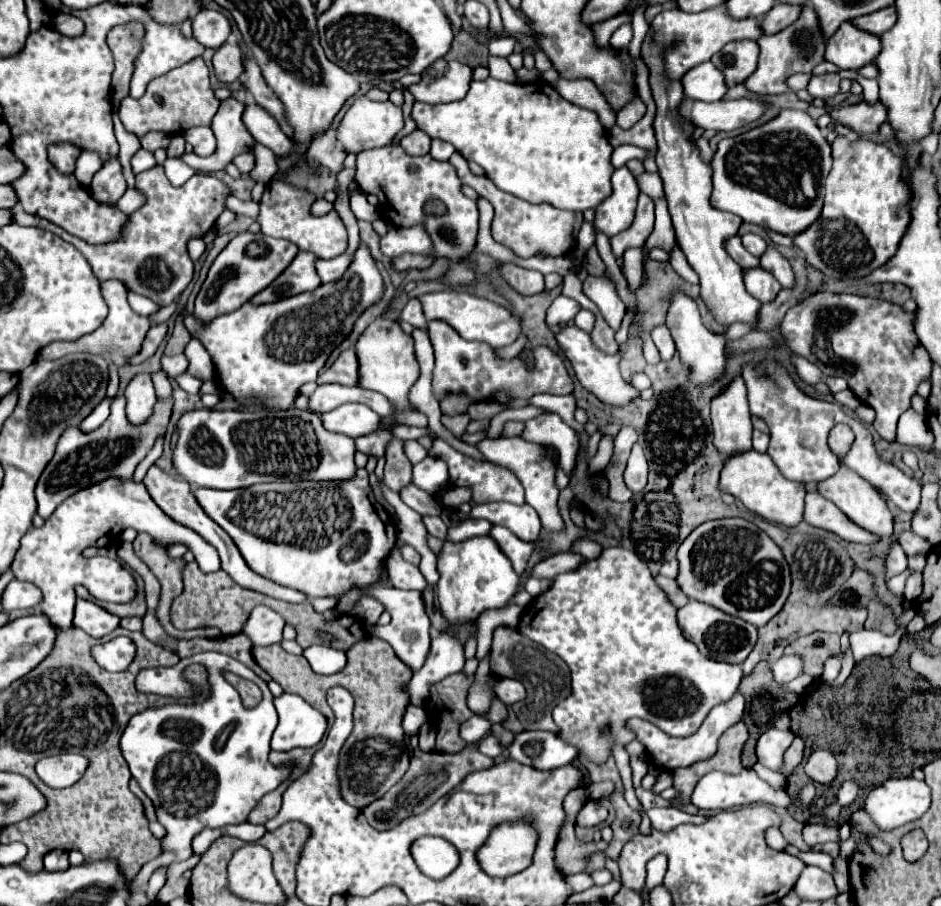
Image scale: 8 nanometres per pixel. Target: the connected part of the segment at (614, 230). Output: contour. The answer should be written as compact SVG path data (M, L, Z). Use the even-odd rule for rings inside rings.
M617 168L613 172L611 186L613 192L599 204L593 222L595 232L603 232L609 238L631 226L637 206L637 196L639 196L635 178L627 168Z

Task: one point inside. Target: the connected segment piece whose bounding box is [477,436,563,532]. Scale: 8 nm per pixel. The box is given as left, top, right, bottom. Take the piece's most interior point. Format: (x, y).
(537, 474)

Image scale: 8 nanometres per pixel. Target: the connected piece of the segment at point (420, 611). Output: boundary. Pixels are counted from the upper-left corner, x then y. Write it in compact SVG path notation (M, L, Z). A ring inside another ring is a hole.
M374 583L363 588L353 587L351 590L345 592L345 596L341 598L341 602L337 602L337 612L349 612L353 610L355 602L359 602L361 596L371 596L375 600L379 600L385 610L391 615L391 622L383 626L375 626L371 630L373 636L385 640L391 644L391 648L397 652L399 660L403 660L409 668L413 668L413 672L417 672L425 658L427 658L427 652L430 648L430 620L425 612L425 602L421 600L421 592L419 590L401 590L401 588L395 588L391 584Z

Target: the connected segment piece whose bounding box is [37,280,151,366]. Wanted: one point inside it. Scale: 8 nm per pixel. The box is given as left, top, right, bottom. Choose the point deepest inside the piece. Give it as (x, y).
(121, 334)

